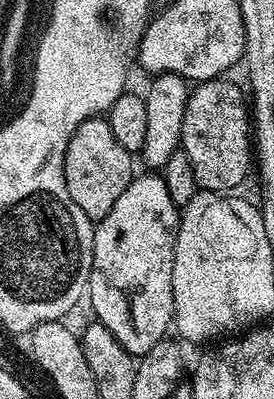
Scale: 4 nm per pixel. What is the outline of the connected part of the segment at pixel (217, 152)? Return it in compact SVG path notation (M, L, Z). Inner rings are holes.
M228 78L199 81L189 91L186 114L182 118L180 148L194 166L197 189L231 193L248 176L254 164L254 144L250 139L250 104Z

